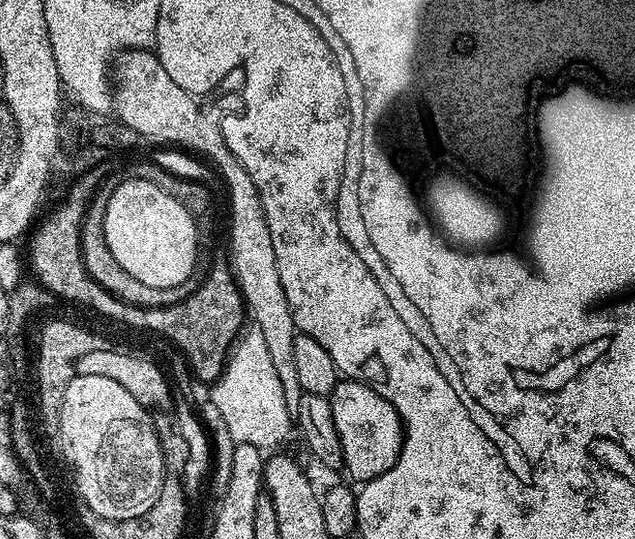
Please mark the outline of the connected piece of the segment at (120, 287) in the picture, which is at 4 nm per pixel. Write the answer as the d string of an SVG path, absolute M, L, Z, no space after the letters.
M93 198L88 205L88 211L84 214L84 221L80 228L82 257L86 265L86 273L90 273L90 277L94 281L98 281L98 285L102 285L102 289L106 289L114 297L121 299L123 303L132 303L135 307L169 307L190 297L190 293L198 290L201 276L196 273L189 274L188 279L178 285L172 283L170 289L154 289L154 285L150 285L146 281L134 281L134 277L130 277L130 273L126 273L126 269L122 269L122 265L118 265L114 261L104 240L104 204L103 198Z

